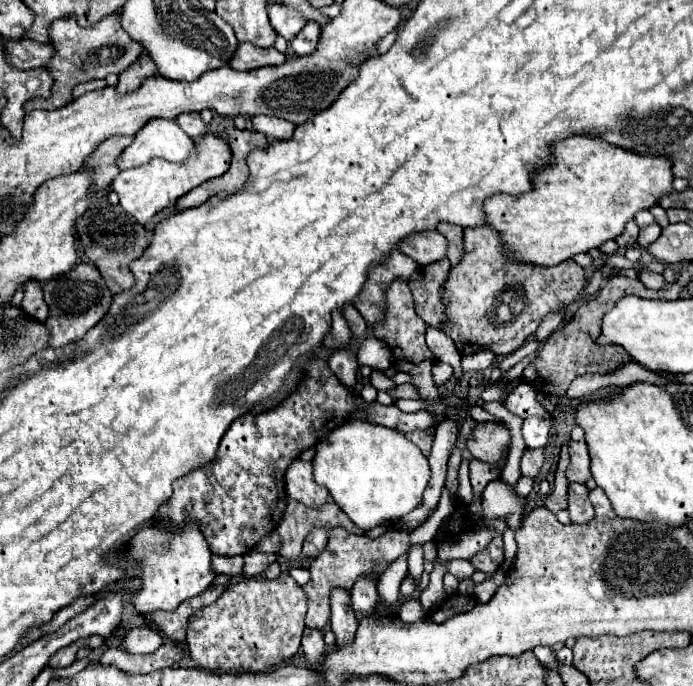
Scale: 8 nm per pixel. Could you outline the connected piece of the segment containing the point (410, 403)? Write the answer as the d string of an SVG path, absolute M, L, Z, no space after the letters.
M401 399L395 404L400 410L407 413L425 409L425 403L421 400Z

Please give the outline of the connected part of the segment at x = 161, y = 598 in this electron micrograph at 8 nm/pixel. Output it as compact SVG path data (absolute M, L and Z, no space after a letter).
M186 522L176 530L144 526L128 546L142 576L142 584L132 598L132 604L140 614L148 614L152 610L174 610L174 606L178 608L184 600L202 594L216 578L212 568L212 550L204 540L198 522Z

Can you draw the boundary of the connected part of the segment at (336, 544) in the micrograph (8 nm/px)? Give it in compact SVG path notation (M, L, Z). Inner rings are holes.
M332 528L330 530L330 540L324 552L312 560L310 564L310 582L302 586L302 590L308 596L308 614L306 614L306 626L322 630L328 620L330 620L330 594L334 588L344 588L352 590L354 582L360 576L372 576L378 580L382 572L402 554L406 554L410 548L410 534L404 530L388 530L380 538L372 540L368 536L356 536L346 532L344 528Z

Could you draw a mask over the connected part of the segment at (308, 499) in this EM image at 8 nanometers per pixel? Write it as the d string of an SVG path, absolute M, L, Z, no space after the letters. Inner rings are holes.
M294 460L286 470L286 494L306 506L322 506L328 500L328 488L320 486L312 474L312 462Z

